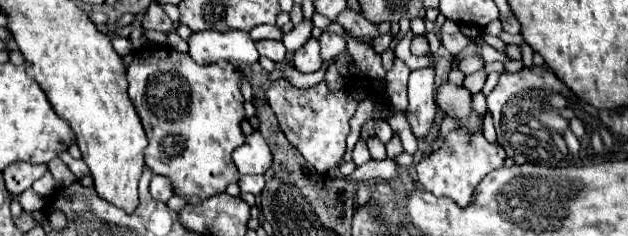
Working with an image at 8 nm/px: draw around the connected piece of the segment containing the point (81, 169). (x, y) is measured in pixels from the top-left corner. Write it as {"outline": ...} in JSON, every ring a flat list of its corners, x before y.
{"outline":[[63,152,63,154,61,154,61,158,63,158,63,162,72,171,78,180,86,175,90,175,90,171,82,159,76,160,69,156,67,152]]}

